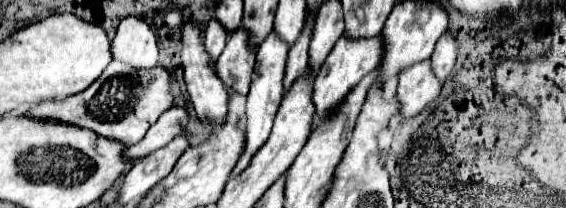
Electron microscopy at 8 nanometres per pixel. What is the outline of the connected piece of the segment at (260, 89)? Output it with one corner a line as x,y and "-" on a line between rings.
275,30
267,36
267,40
263,40
263,44
259,46
257,52
257,62
255,62
255,70
253,70
253,82
251,82
251,90
247,94
247,144
245,144
245,152
239,158
233,176
237,176
239,172
243,172
247,168
247,164
251,162
251,156
267,142
267,136
271,134
271,126
275,120
275,112
279,108
279,100
283,98
283,78
285,78
285,64
287,64
287,42
283,42

